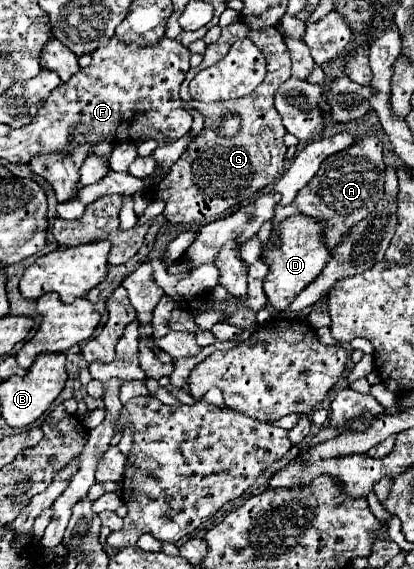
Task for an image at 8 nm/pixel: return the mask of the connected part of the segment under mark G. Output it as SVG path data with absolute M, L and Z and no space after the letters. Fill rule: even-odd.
M235 22L223 28L221 38L207 46L207 52L203 56L203 62L197 68L189 68L185 82L181 84L181 100L193 104L203 116L207 130L201 130L201 134L191 142L189 150L173 164L171 172L153 188L153 198L165 200L165 212L163 216L169 222L203 222L203 220L217 220L227 212L233 212L235 208L245 206L251 196L269 186L275 184L283 172L285 172L285 152L287 146L283 144L285 126L281 122L281 116L277 114L273 106L273 94L281 82L291 78L291 58L289 50L285 46L285 36L277 28L263 28L263 30L251 30L243 22ZM233 36L246 36L263 52L267 60L267 78L253 90L249 96L227 100L227 102L193 102L189 94L189 82L195 78L195 74L207 66L213 66L221 58L227 56L229 48L233 46ZM227 114L237 114L241 118L241 128L235 136L223 138L219 136L219 122Z

